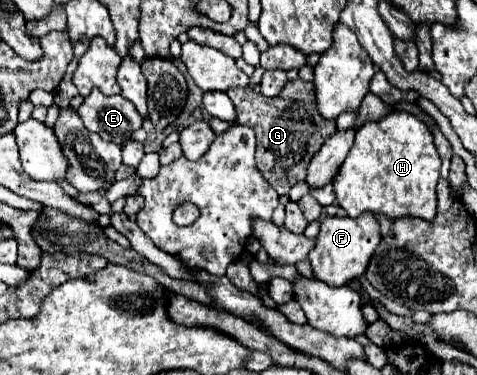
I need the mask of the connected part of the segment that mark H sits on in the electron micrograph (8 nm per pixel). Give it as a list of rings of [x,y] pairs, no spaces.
[[[395,110],[377,122],[365,122],[357,130],[355,144],[333,178],[335,198],[337,198],[337,204],[351,218],[359,216],[361,212],[373,212],[373,214],[387,214],[393,220],[401,216],[433,220],[437,214],[435,186],[439,180],[439,168],[441,168],[441,158],[435,150],[433,134],[427,128],[427,124],[423,124],[421,120],[417,120],[413,114],[405,110]]]

